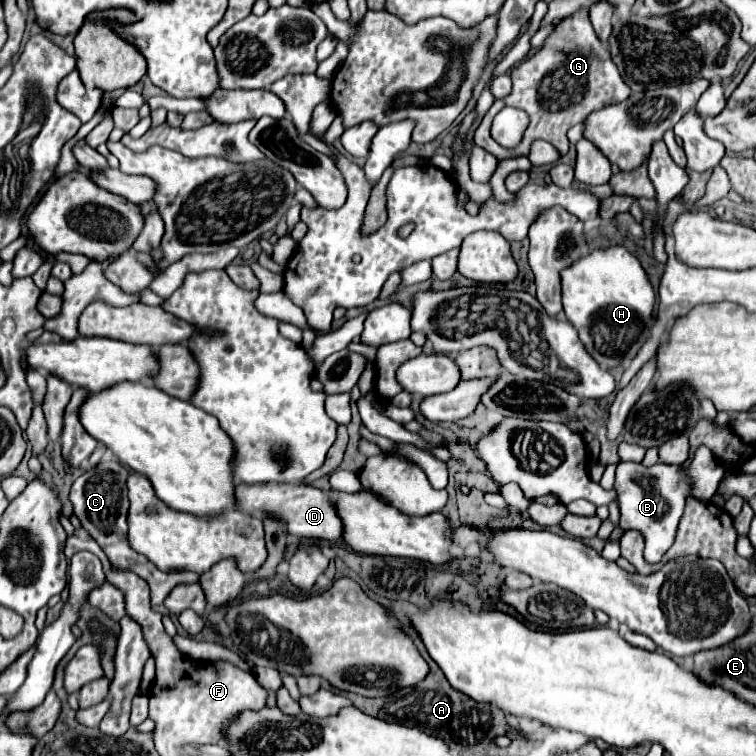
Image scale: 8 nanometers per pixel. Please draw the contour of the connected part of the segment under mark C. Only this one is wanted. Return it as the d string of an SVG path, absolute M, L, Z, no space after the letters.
M103 459L97 467L85 471L81 477L75 479L69 499L73 503L73 511L79 517L83 529L101 545L109 561L119 569L131 569L143 577L151 587L151 605L161 605L165 597L171 593L173 587L179 583L195 583L199 579L197 573L165 573L157 569L145 555L137 553L127 539L127 511L129 511L129 497L127 497L127 477L129 467L119 463L117 459Z

